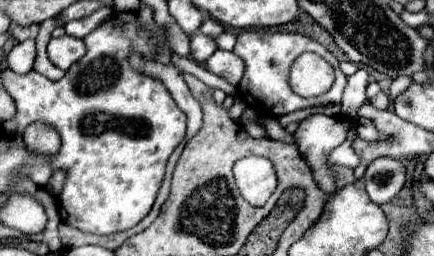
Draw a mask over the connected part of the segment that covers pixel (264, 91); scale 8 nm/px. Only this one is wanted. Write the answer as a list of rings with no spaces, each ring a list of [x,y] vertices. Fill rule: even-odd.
[[[244,31],[238,35],[234,53],[244,61],[246,69],[244,69],[244,79],[238,85],[238,91],[242,95],[242,99],[246,101],[248,107],[256,109],[260,115],[286,115],[298,109],[306,109],[312,105],[322,105],[322,103],[340,103],[344,87],[346,87],[346,75],[340,71],[338,67],[338,59],[320,43],[312,41],[306,35],[298,35],[298,33],[272,33],[272,31]],[[304,51],[314,51],[320,57],[324,57],[336,71],[336,81],[332,85],[332,89],[324,95],[315,98],[303,98],[294,95],[289,85],[290,65],[292,61],[302,55]]]

